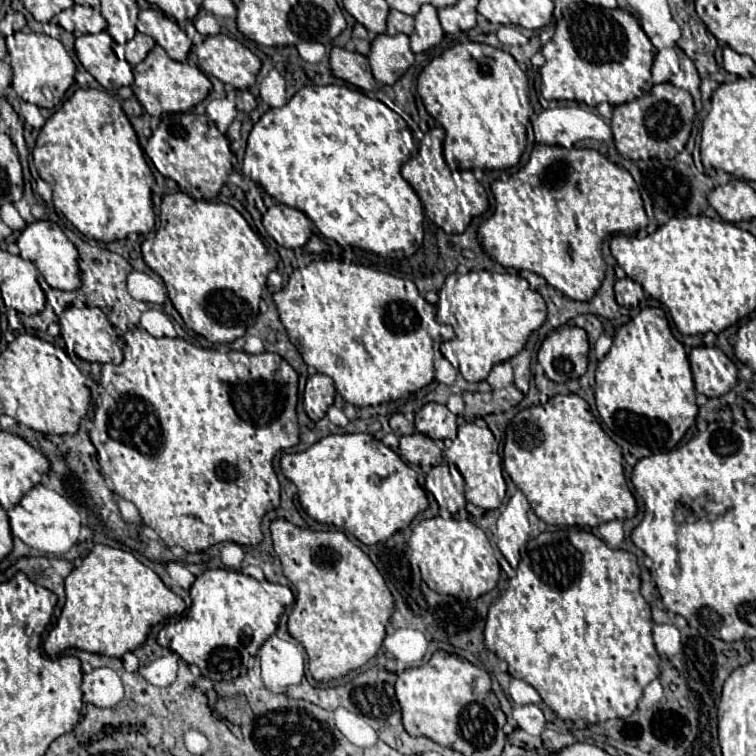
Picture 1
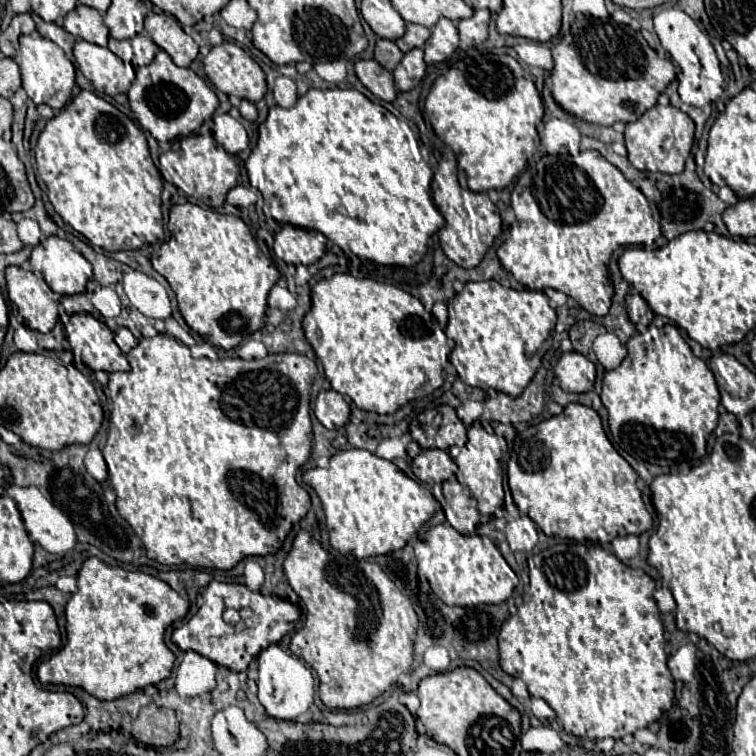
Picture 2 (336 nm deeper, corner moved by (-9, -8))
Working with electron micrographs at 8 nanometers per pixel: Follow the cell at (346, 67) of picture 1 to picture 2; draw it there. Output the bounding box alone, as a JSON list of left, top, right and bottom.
[354,59,396,101]

